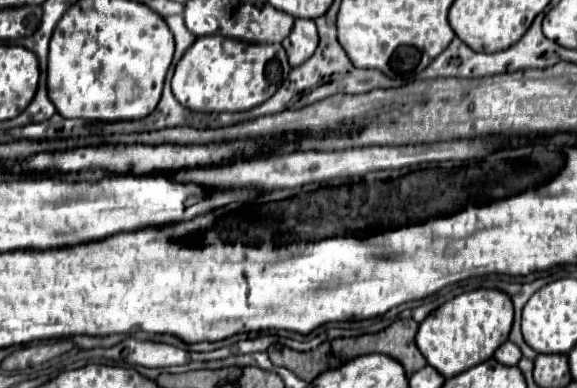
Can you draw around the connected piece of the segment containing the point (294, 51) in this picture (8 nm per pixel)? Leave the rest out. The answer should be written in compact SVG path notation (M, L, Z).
M297 18L291 34L283 40L283 48L289 56L289 64L295 68L307 58L311 58L313 52L317 50L317 44L319 44L319 36L317 36L315 22Z

